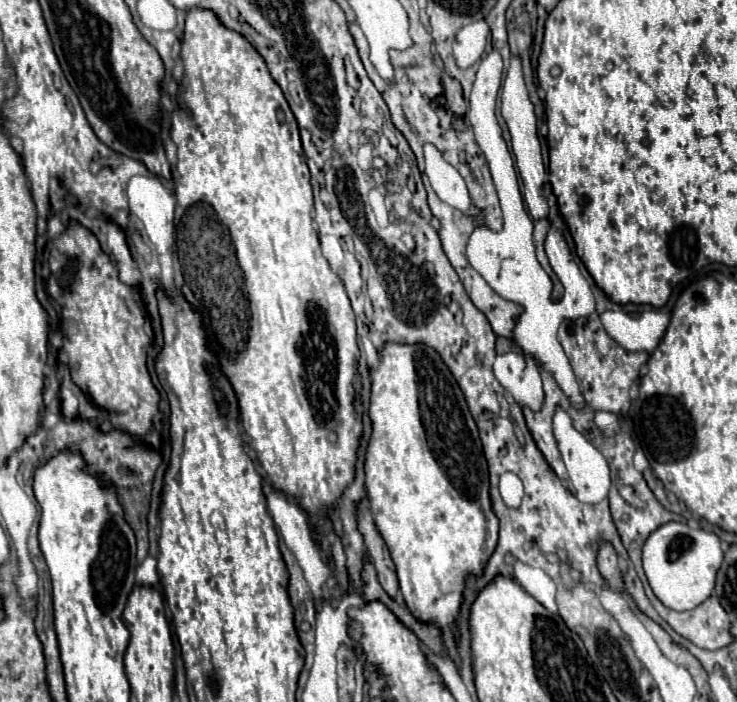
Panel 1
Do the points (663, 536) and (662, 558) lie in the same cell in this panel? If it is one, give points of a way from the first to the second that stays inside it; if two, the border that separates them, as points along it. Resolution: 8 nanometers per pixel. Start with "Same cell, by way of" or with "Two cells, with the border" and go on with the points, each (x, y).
Same cell, by way of (660, 547)

